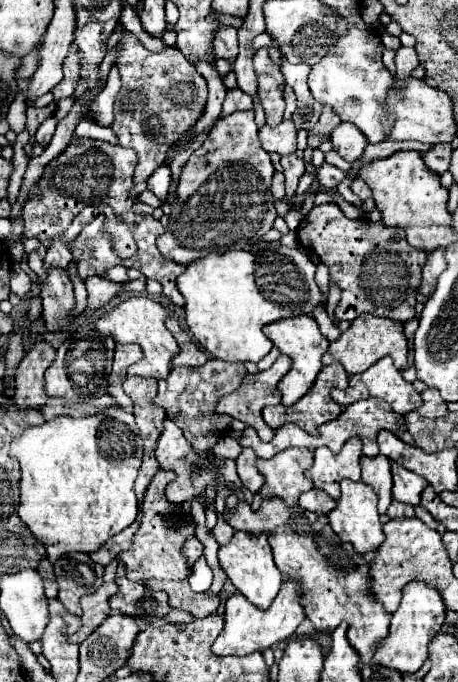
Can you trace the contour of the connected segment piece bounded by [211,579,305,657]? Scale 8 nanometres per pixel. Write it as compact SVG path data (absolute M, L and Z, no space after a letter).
M285 579L275 601L271 603L269 609L259 609L253 603L249 603L241 593L235 593L227 599L225 603L225 627L221 631L221 635L215 639L211 651L215 655L249 655L253 651L263 651L267 647L275 647L281 641L287 641L295 629L299 627L299 623L305 619L305 611L299 603L299 595L301 595L301 585L295 583L295 579Z

